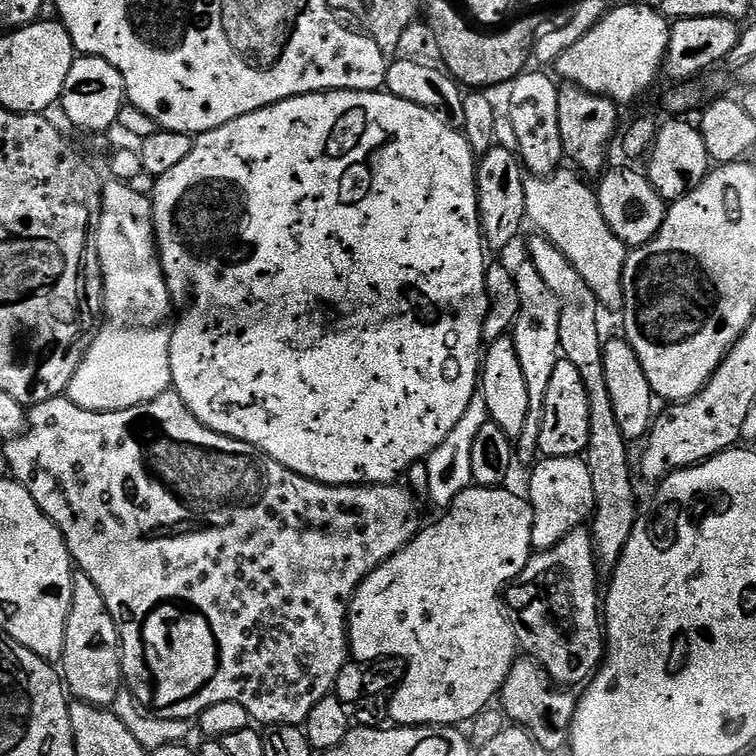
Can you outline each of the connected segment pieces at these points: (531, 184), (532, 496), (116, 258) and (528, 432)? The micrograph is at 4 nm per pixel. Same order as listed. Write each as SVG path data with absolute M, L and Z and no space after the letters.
M559 169L549 177L525 175L523 180L523 194L526 197L525 217L530 224L533 223L537 227L536 230L541 235L547 237L552 244L558 246L566 254L582 278L586 279L587 285L595 291L595 296L605 311L623 311L626 306L624 303L624 268L628 247L614 234L602 216L597 193L593 189L591 191L575 171L572 173L566 169Z
M549 456L539 462L541 464L533 470L528 480L526 499L534 510L533 549L545 552L558 546L566 534L585 527L591 521L596 507L596 495L594 482L590 482L587 459L579 456Z
M116 180L105 181L103 183L103 198L101 200L101 215L99 226L96 228L96 245L98 246L98 258L102 266L103 282L103 315L102 323L99 325L98 331L92 337L92 344L88 348L88 352L82 358L82 362L78 366L78 370L74 374L74 378L70 382L67 390L68 399L74 401L78 406L82 406L91 412L117 412L118 410L126 410L133 408L139 404L145 404L151 400L156 400L162 393L172 388L172 371L170 370L170 342L172 341L172 330L174 327L174 305L172 295L168 293L168 284L164 280L164 272L160 269L160 257L156 246L155 228L152 222L152 202L149 195L144 195L132 187L118 182Z
M524 262L521 268L515 269L518 282L518 318L516 326L510 335L518 350L518 362L522 362L522 374L526 377L526 394L530 394L530 406L526 414L526 426L522 426L522 434L514 441L515 451L524 460L534 457L540 450L540 435L542 434L542 414L546 402L546 390L550 387L550 377L554 375L554 366L562 359L560 343L558 342L558 318L560 307L558 298L554 298L554 290L546 286L542 274L538 274L531 262Z

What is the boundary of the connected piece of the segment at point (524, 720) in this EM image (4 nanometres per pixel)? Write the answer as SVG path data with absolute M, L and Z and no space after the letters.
M521 655L506 674L506 682L500 688L499 707L513 725L524 728L534 738L534 742L545 753L560 752L569 747L572 723L578 703L571 691L561 690L552 683L544 672L544 667L531 656Z

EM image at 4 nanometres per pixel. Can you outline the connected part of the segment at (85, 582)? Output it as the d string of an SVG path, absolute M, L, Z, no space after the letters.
M79 570L72 573L72 597L66 618L62 679L67 691L81 704L93 704L95 708L115 705L124 684L124 662L120 654L120 635L106 610L106 598L98 586Z

